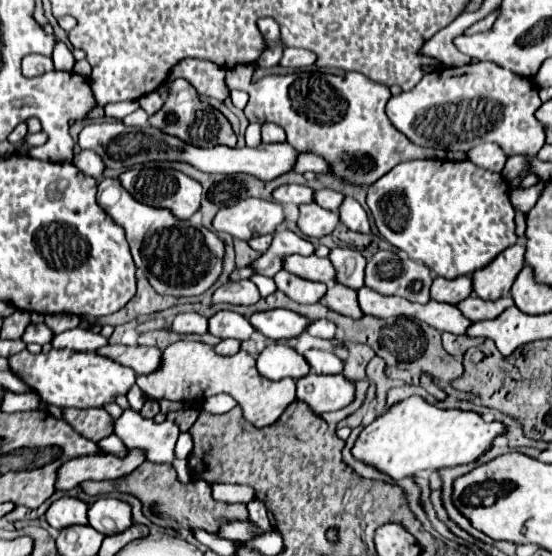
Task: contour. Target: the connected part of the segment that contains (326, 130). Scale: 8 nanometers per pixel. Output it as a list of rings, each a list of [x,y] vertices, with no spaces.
[[[313,70],[277,74],[257,82],[249,80],[243,90],[249,94],[245,108],[249,122],[273,122],[263,124],[263,142],[283,142],[287,134],[291,146],[303,152],[323,154],[331,162],[333,174],[343,182],[369,186],[405,160],[446,159],[446,150],[415,146],[389,122],[385,114],[385,104],[391,98],[389,88],[371,82],[361,72],[339,76]]]

